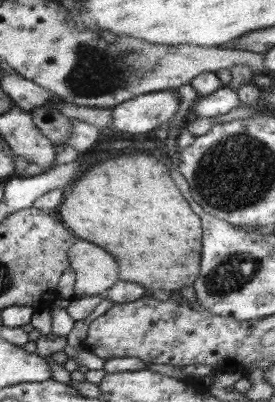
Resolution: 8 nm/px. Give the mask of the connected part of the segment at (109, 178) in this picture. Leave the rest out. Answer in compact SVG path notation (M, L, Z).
M136 151L136 155L116 155L104 159L84 171L74 185L66 188L63 197L62 203L56 207L57 218L77 238L110 251L120 265L122 281L140 283L147 294L151 294L156 289L180 291L198 279L203 236L201 219L188 207L188 201L174 185L168 167L156 157Z

